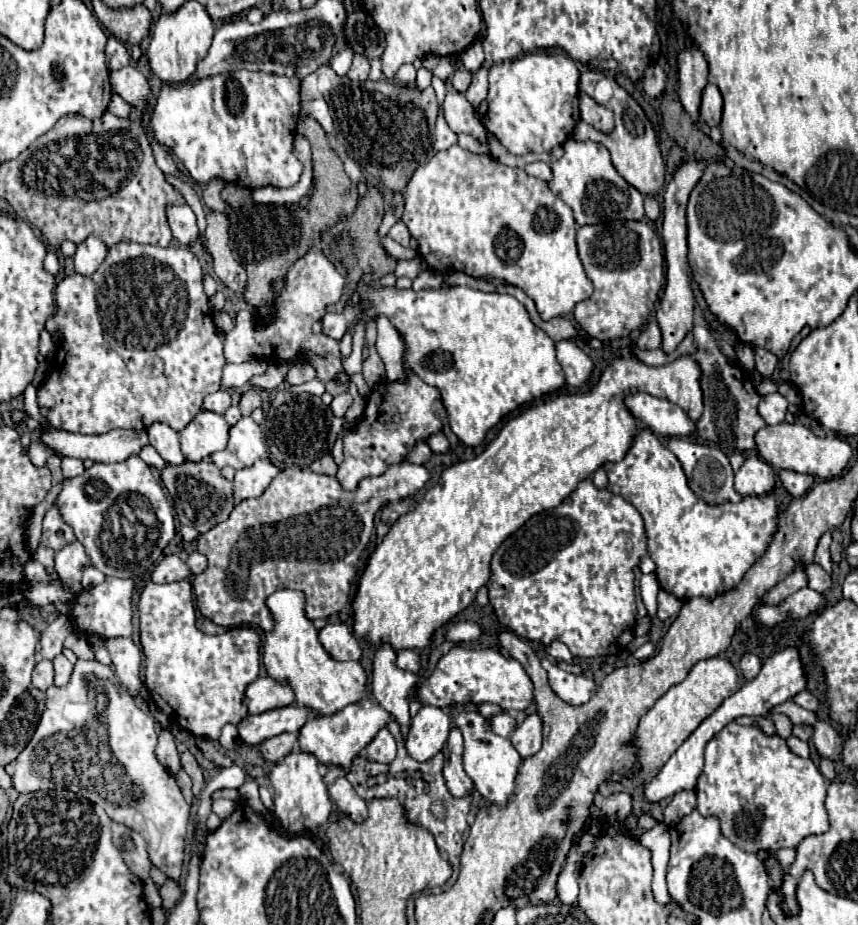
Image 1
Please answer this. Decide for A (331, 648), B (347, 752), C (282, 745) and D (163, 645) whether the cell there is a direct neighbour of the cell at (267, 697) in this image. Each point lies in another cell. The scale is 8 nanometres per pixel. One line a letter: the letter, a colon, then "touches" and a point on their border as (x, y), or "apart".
A: apart
B: apart
C: apart
D: touches (244, 694)

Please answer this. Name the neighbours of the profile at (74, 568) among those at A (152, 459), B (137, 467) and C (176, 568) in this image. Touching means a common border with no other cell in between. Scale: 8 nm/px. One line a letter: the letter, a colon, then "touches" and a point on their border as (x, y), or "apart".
A: apart
B: touches (85, 550)
C: apart

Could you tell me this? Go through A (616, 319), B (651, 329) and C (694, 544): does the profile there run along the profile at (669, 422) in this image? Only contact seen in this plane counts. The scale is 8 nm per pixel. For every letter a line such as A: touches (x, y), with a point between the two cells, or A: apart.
A: apart
B: apart
C: touches (651, 431)

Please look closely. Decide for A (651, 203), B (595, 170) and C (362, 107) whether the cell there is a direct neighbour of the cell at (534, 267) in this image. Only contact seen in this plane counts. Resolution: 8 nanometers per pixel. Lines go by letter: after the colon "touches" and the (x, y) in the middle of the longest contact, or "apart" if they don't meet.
A: apart
B: touches (564, 203)
C: touches (415, 169)

